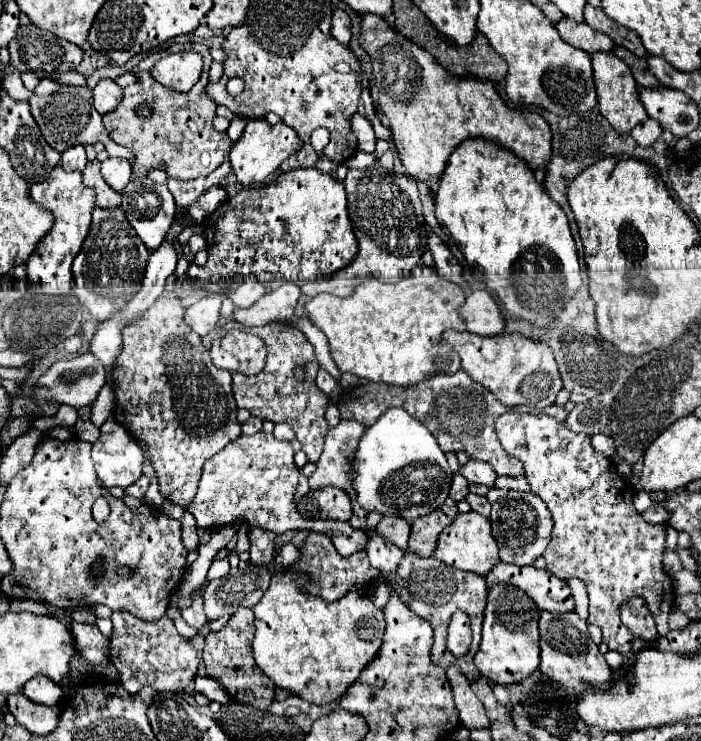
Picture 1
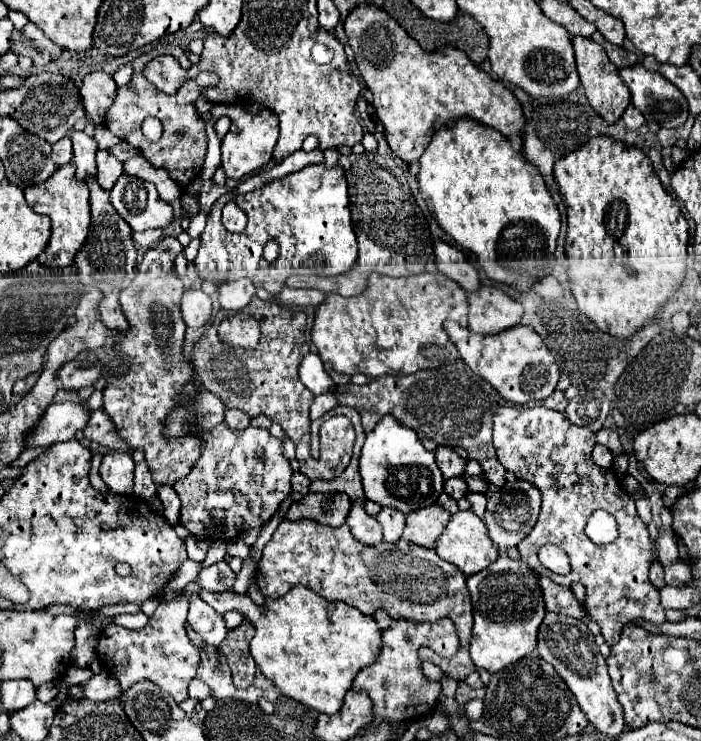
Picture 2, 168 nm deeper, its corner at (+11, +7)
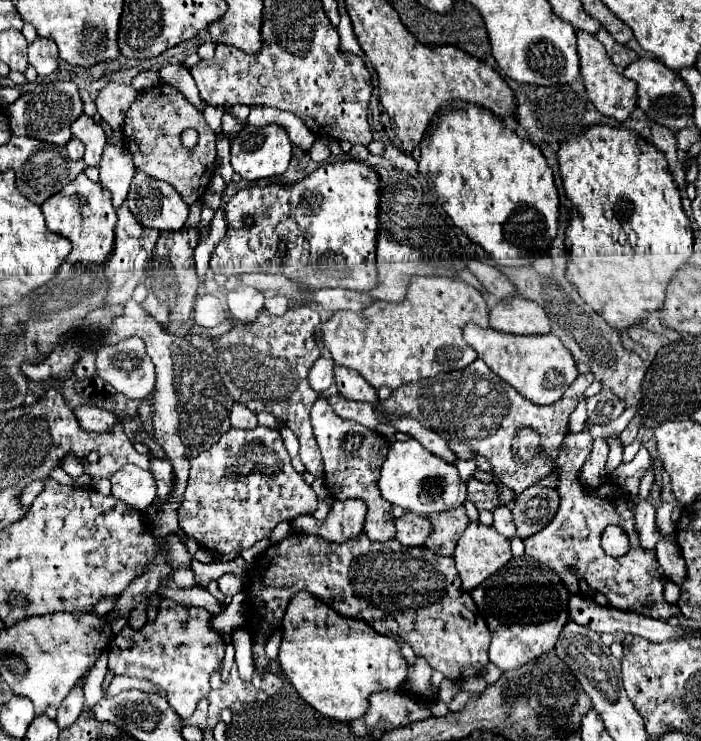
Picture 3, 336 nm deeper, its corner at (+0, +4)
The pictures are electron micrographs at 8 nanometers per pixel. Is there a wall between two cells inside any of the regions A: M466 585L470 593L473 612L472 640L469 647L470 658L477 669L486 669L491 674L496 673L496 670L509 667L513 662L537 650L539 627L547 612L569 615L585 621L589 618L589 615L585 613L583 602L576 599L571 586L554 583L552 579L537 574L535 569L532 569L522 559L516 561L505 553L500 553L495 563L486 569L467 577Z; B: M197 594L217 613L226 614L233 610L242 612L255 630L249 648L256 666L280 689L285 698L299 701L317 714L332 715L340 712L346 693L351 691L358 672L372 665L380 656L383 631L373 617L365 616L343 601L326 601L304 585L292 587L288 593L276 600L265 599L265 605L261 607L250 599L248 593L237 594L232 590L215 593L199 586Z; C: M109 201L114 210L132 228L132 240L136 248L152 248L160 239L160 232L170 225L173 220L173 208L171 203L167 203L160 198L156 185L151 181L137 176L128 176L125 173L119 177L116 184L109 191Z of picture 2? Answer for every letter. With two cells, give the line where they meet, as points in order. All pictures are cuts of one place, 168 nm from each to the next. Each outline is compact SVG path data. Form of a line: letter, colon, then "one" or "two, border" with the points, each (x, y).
A: two, border (537, 574), (542, 593), (547, 611)
B: one
C: two, border (160, 231), (156, 227), (150, 227), (143, 231), (133, 232)

